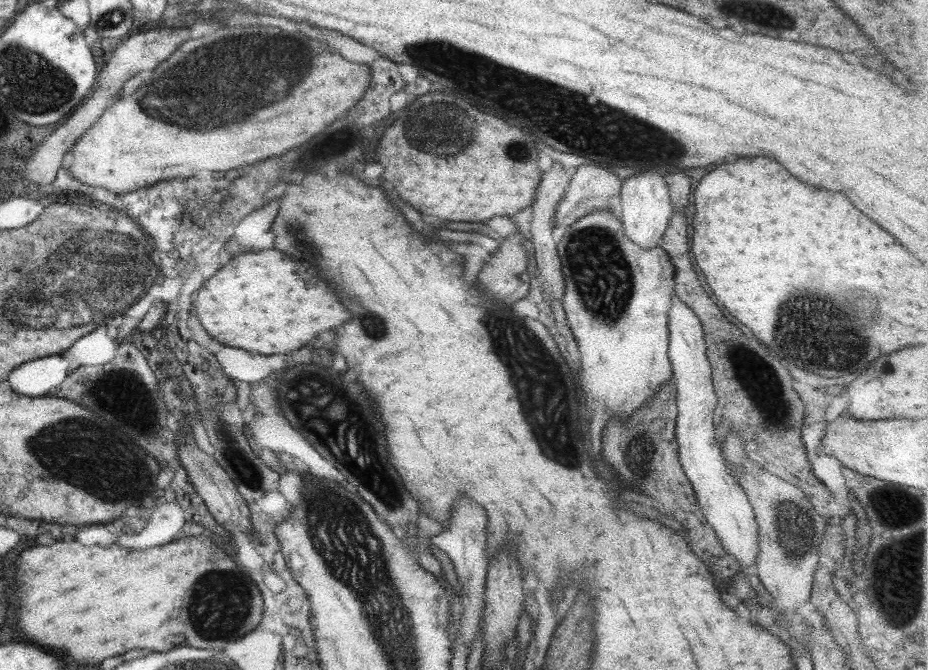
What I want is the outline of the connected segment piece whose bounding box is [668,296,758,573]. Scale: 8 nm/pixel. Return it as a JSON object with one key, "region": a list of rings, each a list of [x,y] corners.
{"region":[[[672,296],[672,305],[670,306],[668,312],[668,331],[669,331],[669,342],[668,342],[668,359],[672,368],[672,378],[676,388],[676,424],[674,428],[674,437],[676,438],[676,443],[678,446],[678,462],[687,477],[687,480],[692,484],[692,489],[696,494],[697,502],[699,503],[701,512],[705,517],[705,520],[711,525],[711,528],[715,531],[715,536],[719,538],[719,542],[723,545],[723,548],[734,558],[737,559],[737,562],[740,564],[741,570],[752,572],[754,566],[754,558],[757,552],[757,527],[754,521],[754,514],[747,500],[744,490],[736,483],[736,480],[726,471],[726,466],[723,464],[722,452],[720,451],[720,444],[717,442],[714,433],[714,426],[712,424],[713,409],[715,409],[716,397],[714,394],[714,388],[712,385],[712,380],[710,377],[711,367],[709,361],[707,360],[705,354],[705,343],[704,336],[702,333],[702,326],[700,320],[689,310],[682,302],[677,302],[678,298]]]}

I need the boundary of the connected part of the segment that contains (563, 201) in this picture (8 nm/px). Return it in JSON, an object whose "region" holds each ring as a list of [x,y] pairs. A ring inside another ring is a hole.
{"region":[[[578,166],[571,175],[568,189],[556,204],[553,226],[569,226],[592,210],[611,211],[609,198],[618,194],[621,183],[621,178],[603,168]]]}

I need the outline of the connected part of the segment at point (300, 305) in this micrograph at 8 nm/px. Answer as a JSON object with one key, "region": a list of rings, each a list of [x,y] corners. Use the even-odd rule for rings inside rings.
{"region":[[[263,249],[257,254],[241,254],[233,256],[227,266],[223,266],[215,276],[203,282],[203,288],[197,292],[195,302],[195,314],[201,322],[203,330],[221,342],[223,346],[241,348],[247,352],[259,352],[263,356],[269,354],[283,354],[301,348],[305,342],[315,338],[319,332],[329,330],[333,326],[341,326],[345,320],[349,320],[349,312],[333,298],[333,294],[327,290],[325,282],[307,266],[293,262],[285,254],[277,250]]]}

